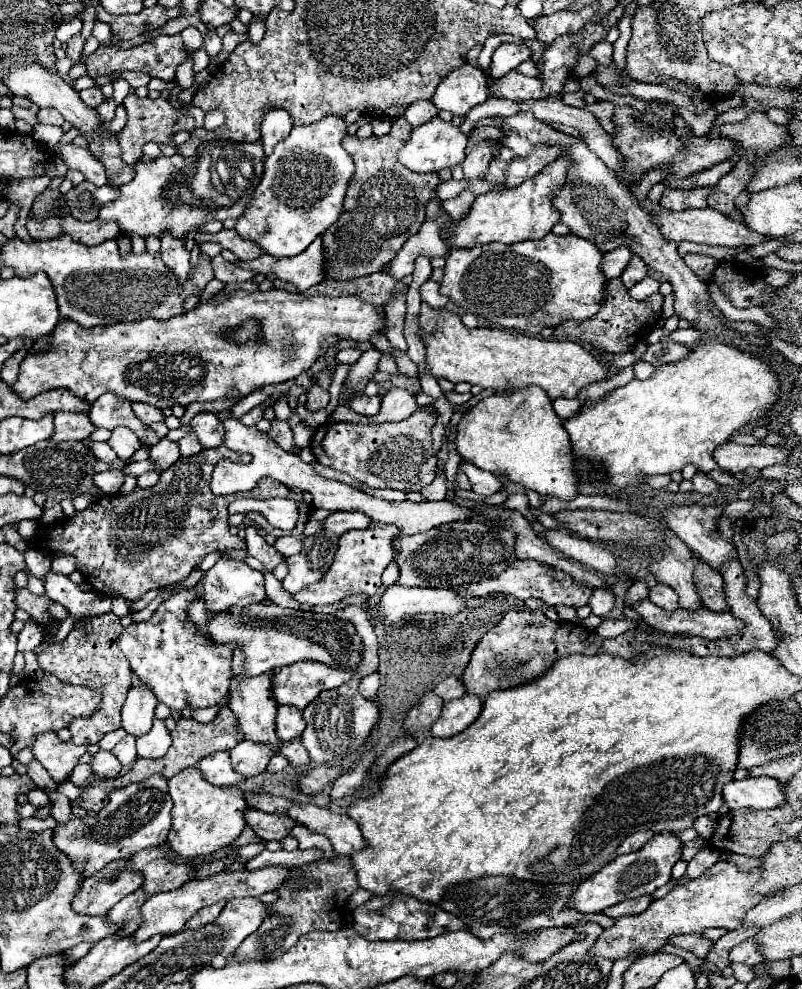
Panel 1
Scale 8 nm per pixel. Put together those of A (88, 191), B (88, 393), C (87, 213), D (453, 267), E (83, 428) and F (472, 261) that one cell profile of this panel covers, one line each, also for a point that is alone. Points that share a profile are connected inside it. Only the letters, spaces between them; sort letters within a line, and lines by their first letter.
A C
B
D F
E

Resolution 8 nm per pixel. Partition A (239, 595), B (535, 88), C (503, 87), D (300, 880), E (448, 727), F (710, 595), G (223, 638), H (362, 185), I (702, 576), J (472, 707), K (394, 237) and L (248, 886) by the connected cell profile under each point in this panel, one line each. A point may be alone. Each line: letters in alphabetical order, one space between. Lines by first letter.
A
B C
D
E J
F I
G
H K
L

